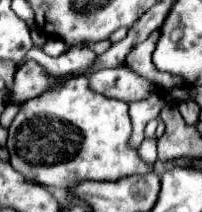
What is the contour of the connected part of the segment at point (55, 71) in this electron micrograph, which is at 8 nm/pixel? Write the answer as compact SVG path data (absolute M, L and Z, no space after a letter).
M31 48L27 52L27 56L21 60L21 62L27 62L27 60L33 60L37 64L41 64L47 72L51 72L53 76L63 76L67 72L73 72L73 70L85 70L85 68L91 68L93 62L95 62L97 54L89 48L67 48L61 56L57 58L51 58L47 56L41 48Z

